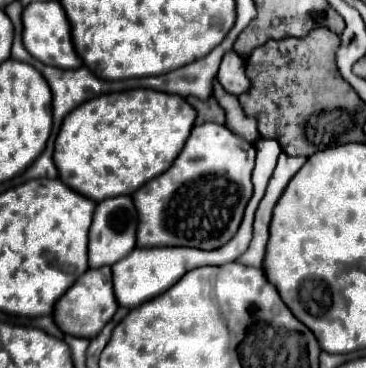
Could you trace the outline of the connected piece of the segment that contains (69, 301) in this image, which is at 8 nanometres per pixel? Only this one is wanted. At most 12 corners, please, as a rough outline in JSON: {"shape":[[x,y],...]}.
{"shape":[[89,269],[55,303],[67,335],[93,339],[117,311],[111,269]]}

